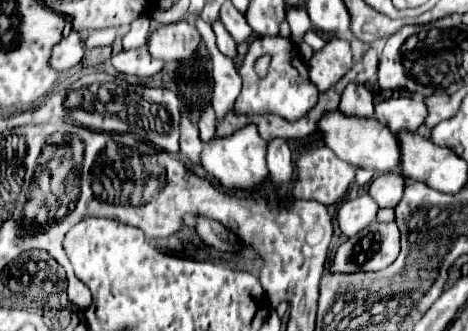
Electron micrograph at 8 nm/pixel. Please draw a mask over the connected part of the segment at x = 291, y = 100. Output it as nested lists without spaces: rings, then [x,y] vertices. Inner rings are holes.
[[[262,37],[254,41],[244,59],[240,75],[244,85],[234,103],[234,111],[238,113],[276,113],[288,121],[294,121],[306,115],[306,111],[310,111],[318,101],[318,89],[308,77],[308,67],[298,53],[298,45],[284,37]],[[262,55],[270,55],[272,61],[268,67],[268,75],[264,79],[258,79],[254,73],[254,65]]]

